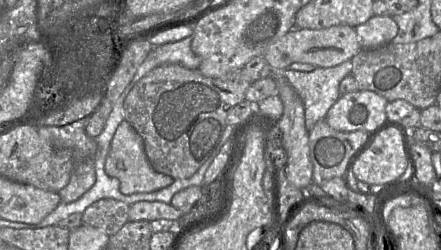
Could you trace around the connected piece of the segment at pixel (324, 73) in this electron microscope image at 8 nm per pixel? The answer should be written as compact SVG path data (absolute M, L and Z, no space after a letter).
M347 60L333 67L317 67L311 72L289 69L275 72L282 72L284 77L288 80L288 82L292 85L292 87L302 99L305 108L305 126L310 132L320 119L325 119L328 110L339 99L339 85L344 77L351 74L352 62L351 60Z

